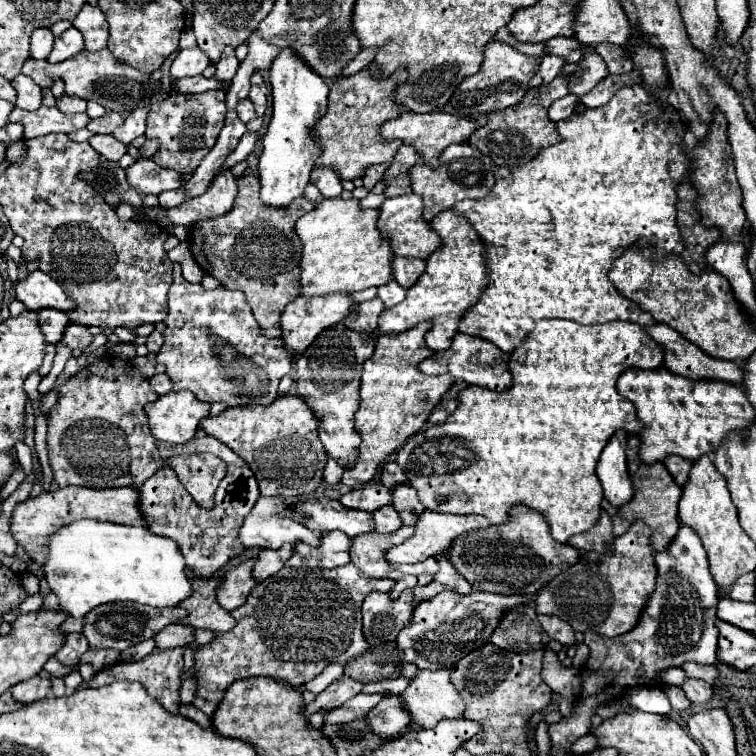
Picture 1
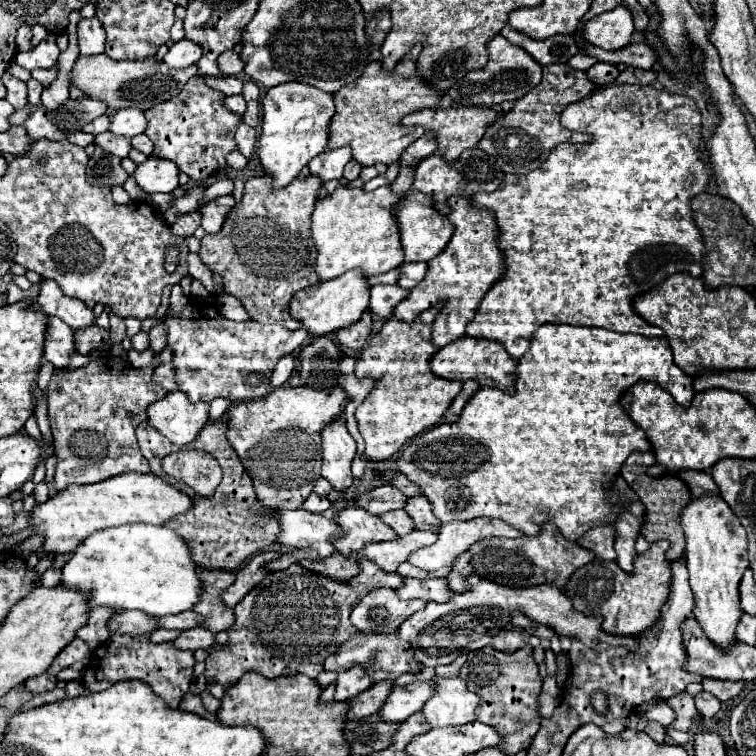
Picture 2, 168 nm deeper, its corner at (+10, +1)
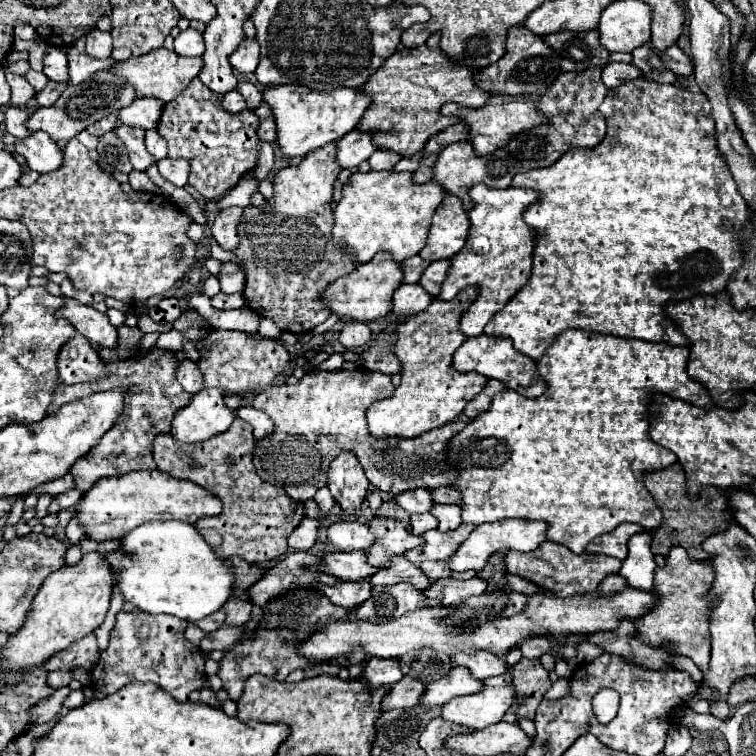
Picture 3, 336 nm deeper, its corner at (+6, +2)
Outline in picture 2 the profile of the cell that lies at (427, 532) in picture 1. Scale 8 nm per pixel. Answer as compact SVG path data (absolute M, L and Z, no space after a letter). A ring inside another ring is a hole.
M475 518L475 520L469 520L469 522L447 522L441 526L439 530L439 540L433 544L433 546L427 546L427 548L421 548L417 552L413 552L409 556L409 562L413 566L419 566L427 572L433 572L433 570L439 570L443 566L453 566L457 556L461 556L465 550L469 550L473 544L477 544L479 540L483 538L493 538L493 536L505 536L505 538L519 538L523 536L521 530L517 530L515 526L503 522L503 520L493 520L493 518Z

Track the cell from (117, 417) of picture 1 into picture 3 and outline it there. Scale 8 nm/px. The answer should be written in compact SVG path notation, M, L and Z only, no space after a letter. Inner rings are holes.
M151 349L145 357L141 359L125 359L125 361L115 361L107 363L107 375L97 379L95 383L79 383L79 385L63 385L57 383L53 389L53 399L49 403L47 413L55 413L63 405L71 401L81 401L85 397L91 397L93 393L99 391L111 391L111 389L127 389L127 403L117 417L115 425L101 437L101 441L87 453L87 457L81 457L69 473L73 475L75 487L85 491L89 489L97 479L103 477L119 477L129 471L139 471L139 469L155 469L155 461L151 455L151 441L159 433L167 433L173 413L181 407L185 407L191 399L187 391L177 383L175 379L175 365L177 357L171 351L163 349Z

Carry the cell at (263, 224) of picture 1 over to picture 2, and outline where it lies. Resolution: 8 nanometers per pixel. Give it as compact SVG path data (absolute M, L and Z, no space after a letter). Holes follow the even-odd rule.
M269 174L255 176L245 182L245 194L243 200L235 206L235 210L225 220L225 226L221 228L221 234L205 234L201 240L201 260L211 268L211 272L217 272L225 278L225 290L239 298L249 312L251 320L261 324L279 322L287 326L289 330L301 328L301 324L289 314L289 302L295 292L319 284L319 278L315 274L315 260L317 250L311 238L311 214L313 206L321 194L321 178L309 174L307 178L299 180L295 178L285 188L275 188L273 178Z

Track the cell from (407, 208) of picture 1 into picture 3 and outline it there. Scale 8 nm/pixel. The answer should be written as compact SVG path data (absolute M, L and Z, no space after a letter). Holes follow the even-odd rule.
M445 195L445 199L435 209L427 243L419 251L419 257L427 261L449 259L465 245L467 233L469 233L469 219L461 199L455 195Z

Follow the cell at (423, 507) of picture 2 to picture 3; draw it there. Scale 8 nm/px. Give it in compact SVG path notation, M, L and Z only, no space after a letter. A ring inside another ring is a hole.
M433 505L429 511L433 517L437 517L439 521L439 531L451 531L457 529L461 525L461 517L459 517L459 507L457 505Z

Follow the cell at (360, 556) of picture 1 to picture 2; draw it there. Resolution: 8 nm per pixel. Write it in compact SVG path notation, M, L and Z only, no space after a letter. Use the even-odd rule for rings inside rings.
M415 530L413 534L397 538L397 542L381 542L381 544L367 546L363 550L363 554L369 556L373 562L377 562L377 566L381 566L383 570L395 572L399 568L399 564L409 560L411 552L415 552L423 546L431 546L435 540L437 540L435 532Z

